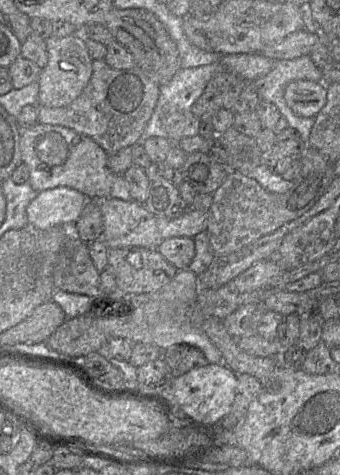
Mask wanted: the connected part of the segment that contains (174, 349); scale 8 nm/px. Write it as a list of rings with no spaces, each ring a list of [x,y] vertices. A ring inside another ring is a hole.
[[[175,344],[162,350],[161,357],[168,365],[174,378],[194,367],[205,366],[209,363],[199,348],[188,344]]]

